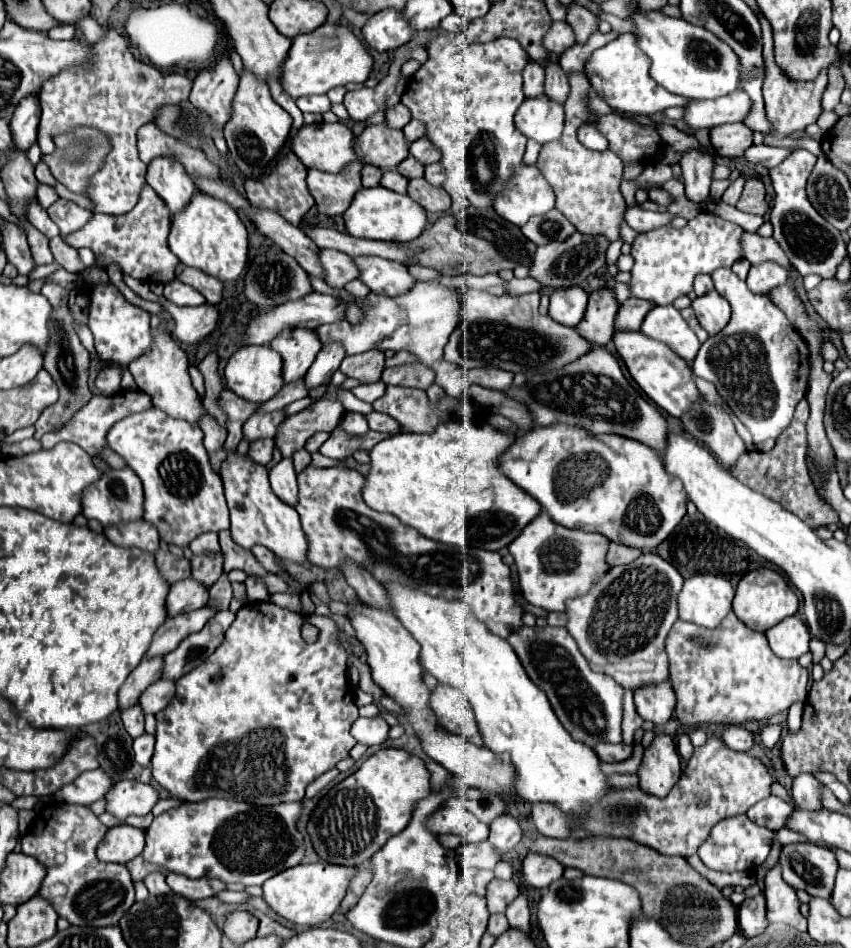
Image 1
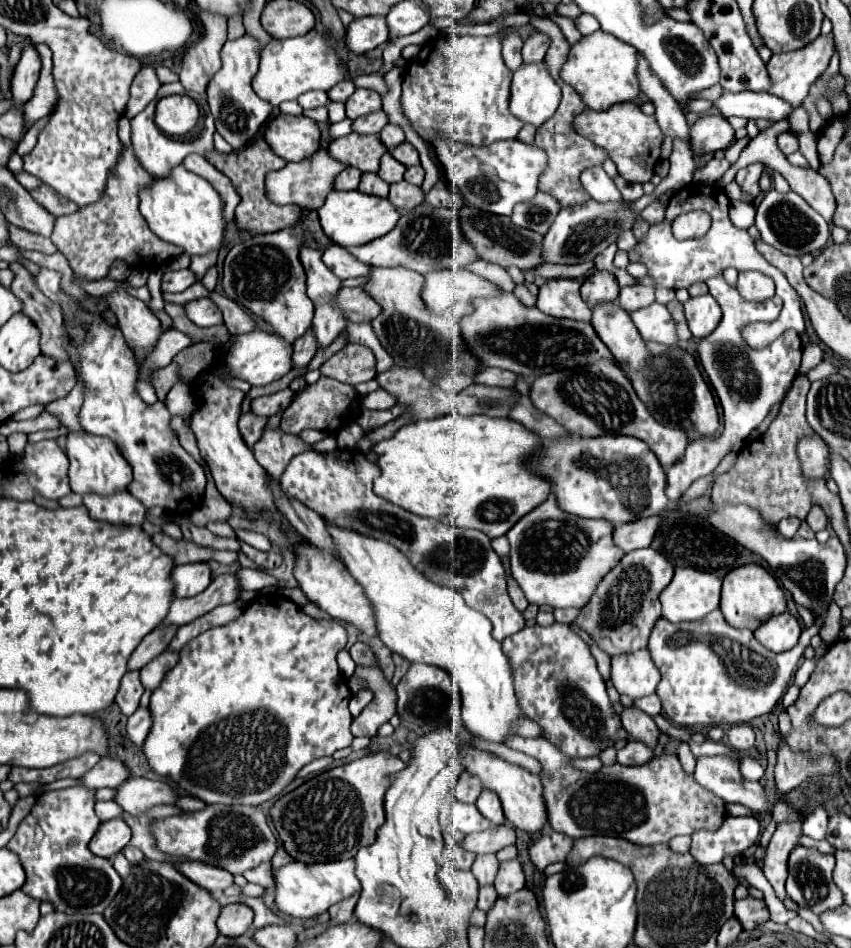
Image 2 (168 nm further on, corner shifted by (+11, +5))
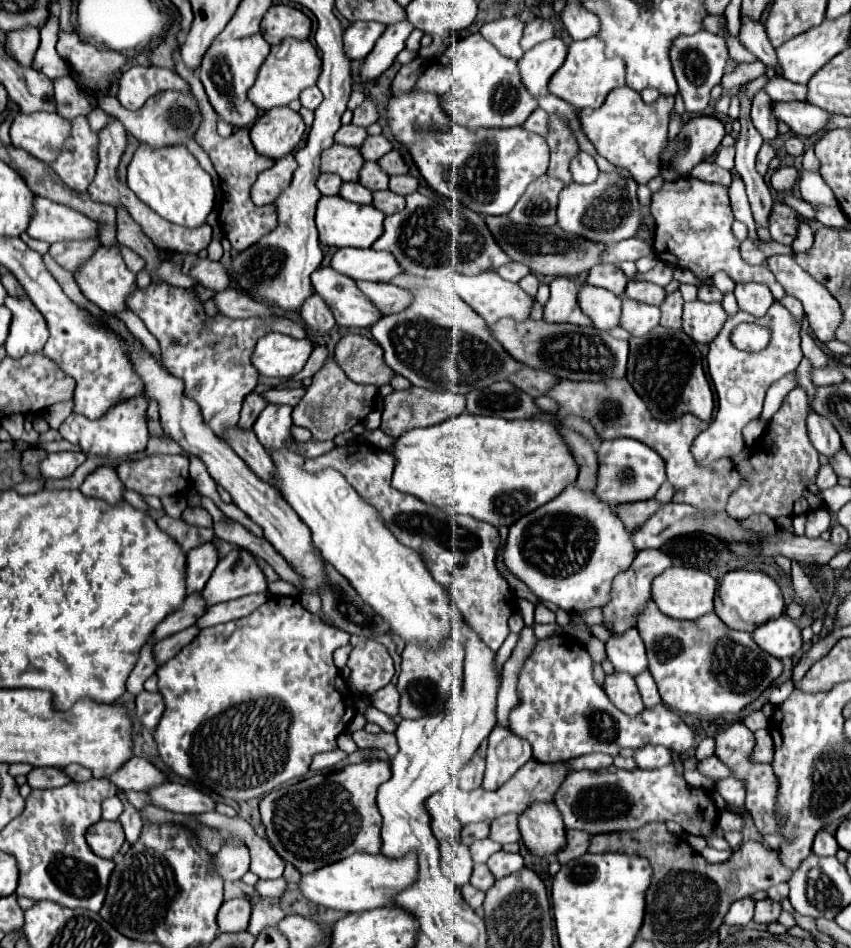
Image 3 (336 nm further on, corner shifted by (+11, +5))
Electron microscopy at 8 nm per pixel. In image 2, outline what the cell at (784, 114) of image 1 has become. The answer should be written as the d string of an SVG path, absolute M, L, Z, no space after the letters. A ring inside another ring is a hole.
M820 35L816 41L812 41L810 45L802 47L802 49L798 49L798 51L773 54L770 61L766 63L770 81L772 81L772 85L770 85L770 89L768 89L766 93L776 95L776 97L788 101L792 109L800 107L802 101L808 97L808 91L810 91L812 83L814 83L814 81L818 79L818 75L826 69L828 61L830 61L830 57L832 57L832 47L834 47L832 43L834 43L832 35Z

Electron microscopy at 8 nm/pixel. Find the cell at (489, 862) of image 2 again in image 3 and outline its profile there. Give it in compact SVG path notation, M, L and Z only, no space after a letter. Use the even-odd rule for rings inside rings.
M490 837L480 839L480 841L474 841L474 843L470 845L470 853L472 853L474 863L486 863L488 857L490 857L492 853L500 851L500 849L502 849L502 845L496 843L496 841L492 841Z

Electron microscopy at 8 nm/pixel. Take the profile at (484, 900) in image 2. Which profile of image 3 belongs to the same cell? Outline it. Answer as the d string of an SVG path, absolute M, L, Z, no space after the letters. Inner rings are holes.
M474 865L474 871L472 871L472 877L470 877L470 883L482 891L486 891L492 883L494 883L494 875L490 873L490 869L486 865Z

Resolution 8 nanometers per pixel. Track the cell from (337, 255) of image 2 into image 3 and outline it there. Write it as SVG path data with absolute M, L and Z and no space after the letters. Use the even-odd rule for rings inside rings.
M352 247L338 249L334 253L330 265L338 273L352 277L356 281L364 279L364 281L390 283L396 275L404 273L400 269L400 263L396 261L396 257L392 257L392 253L376 251L372 247L368 247L368 249L352 249Z

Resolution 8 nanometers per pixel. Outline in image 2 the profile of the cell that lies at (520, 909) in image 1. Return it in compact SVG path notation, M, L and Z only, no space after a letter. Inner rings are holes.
M518 859L500 863L500 871L498 871L494 887L496 887L498 897L512 895L512 893L516 893L524 887L524 873L522 873L522 867L520 867Z

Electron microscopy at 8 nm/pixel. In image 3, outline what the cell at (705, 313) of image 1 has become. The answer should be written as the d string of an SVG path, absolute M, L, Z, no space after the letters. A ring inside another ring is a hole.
M696 299L684 305L682 329L696 343L710 343L720 333L724 321L726 313L720 303L702 303Z

